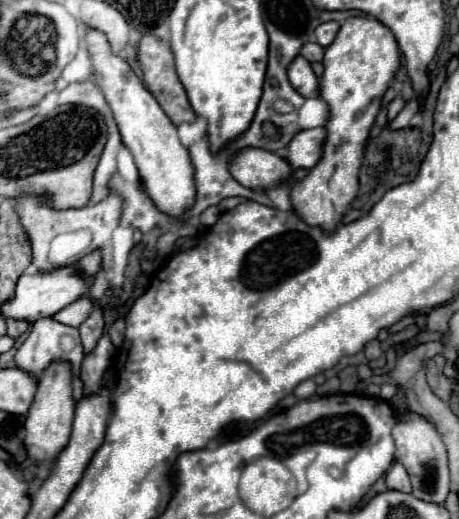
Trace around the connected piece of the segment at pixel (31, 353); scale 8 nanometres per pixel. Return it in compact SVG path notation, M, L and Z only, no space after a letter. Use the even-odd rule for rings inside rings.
M52 318L36 320L32 324L32 334L16 352L16 366L38 378L42 374L42 368L54 360L70 360L70 364L74 364L74 376L80 376L84 348L78 338L78 328L64 326ZM66 336L68 346L64 342Z

